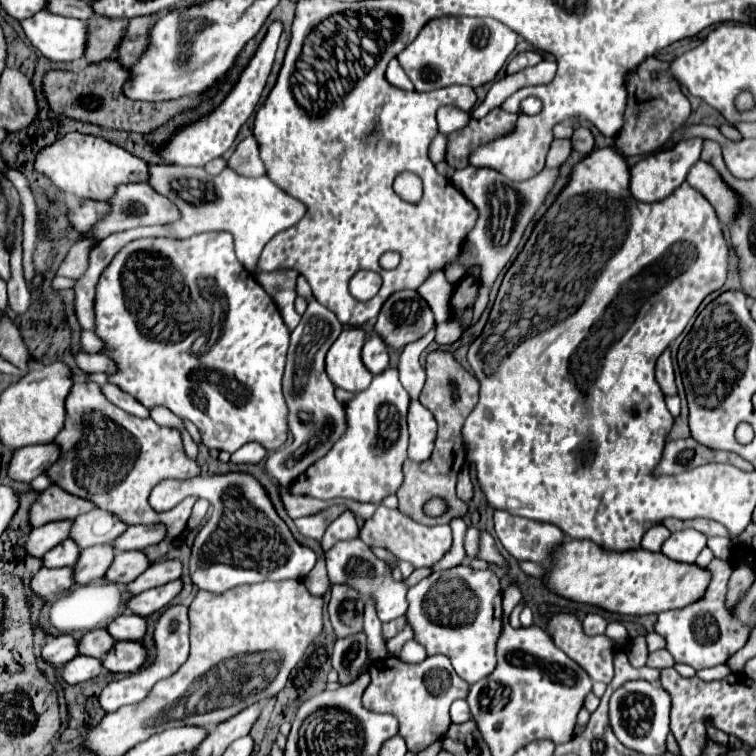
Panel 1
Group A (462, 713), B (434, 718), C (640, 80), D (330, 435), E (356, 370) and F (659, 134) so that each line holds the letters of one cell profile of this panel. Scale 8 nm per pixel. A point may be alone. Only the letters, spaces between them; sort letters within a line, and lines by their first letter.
A
B
C F
D
E

